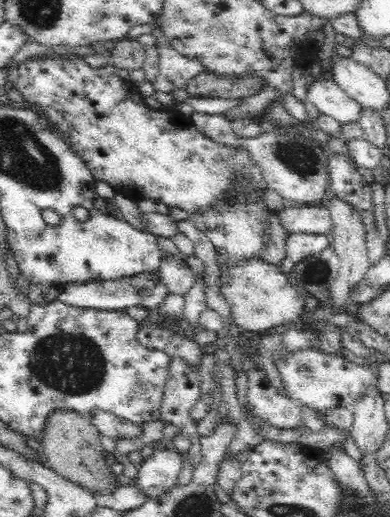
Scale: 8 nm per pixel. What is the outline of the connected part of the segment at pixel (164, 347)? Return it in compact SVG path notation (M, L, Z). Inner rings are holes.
M155 323L146 324L146 326L140 326L136 329L136 340L140 342L141 346L144 346L147 350L156 350L164 353L172 358L179 358L184 364L194 373L200 372L200 364L202 364L202 356L206 354L204 348L198 344L194 344L192 340L177 335L161 328L156 328Z

